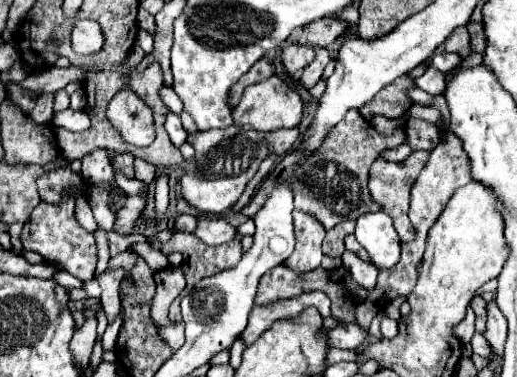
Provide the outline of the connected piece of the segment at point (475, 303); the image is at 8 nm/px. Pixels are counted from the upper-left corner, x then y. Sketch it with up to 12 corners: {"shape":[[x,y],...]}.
{"shape":[[480,295],[472,299],[470,307],[476,313],[476,331],[486,327],[486,301]]}

